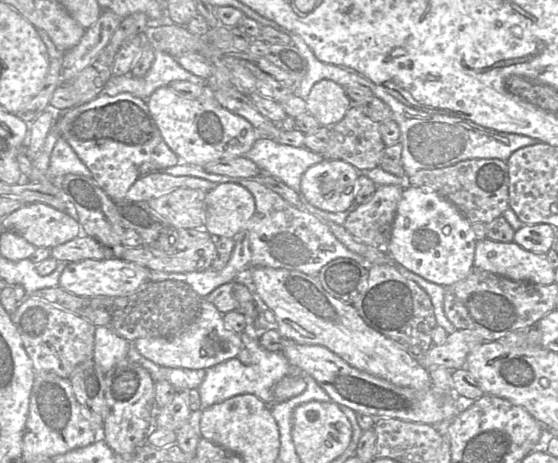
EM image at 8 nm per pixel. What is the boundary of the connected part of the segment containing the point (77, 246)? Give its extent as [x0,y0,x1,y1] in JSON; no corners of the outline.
[51,230,111,262]

